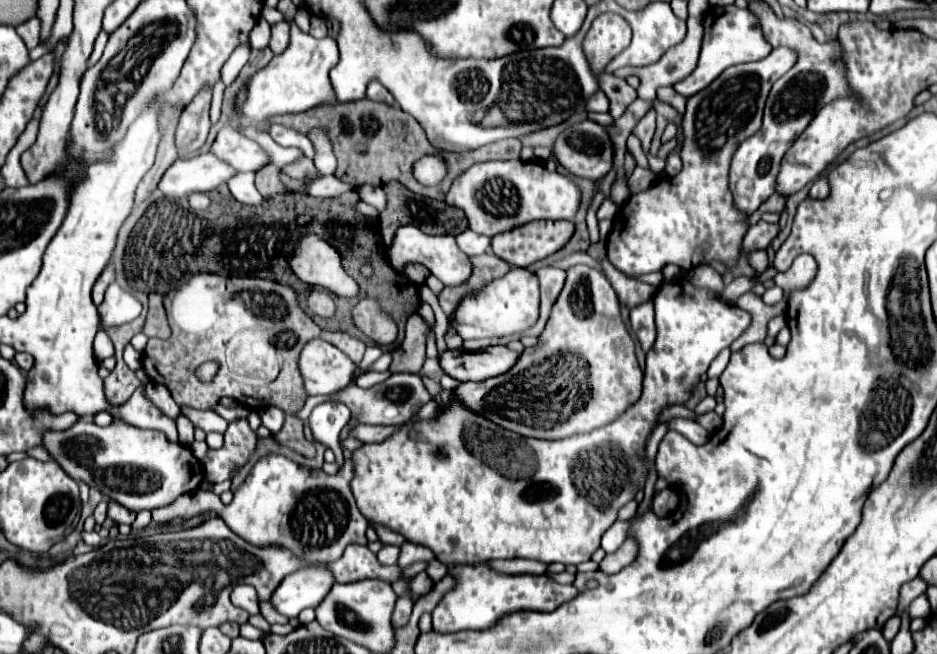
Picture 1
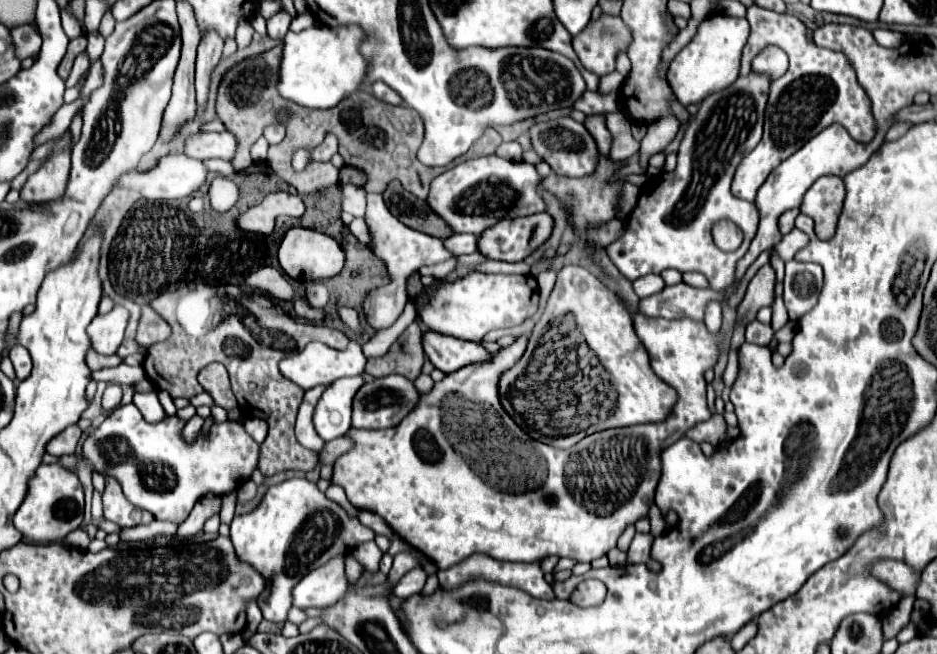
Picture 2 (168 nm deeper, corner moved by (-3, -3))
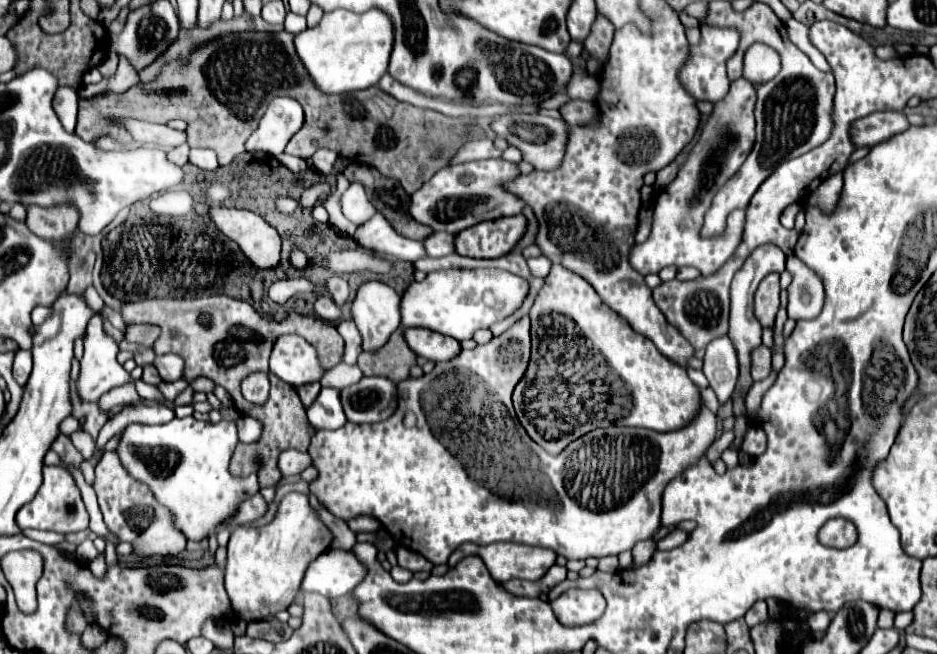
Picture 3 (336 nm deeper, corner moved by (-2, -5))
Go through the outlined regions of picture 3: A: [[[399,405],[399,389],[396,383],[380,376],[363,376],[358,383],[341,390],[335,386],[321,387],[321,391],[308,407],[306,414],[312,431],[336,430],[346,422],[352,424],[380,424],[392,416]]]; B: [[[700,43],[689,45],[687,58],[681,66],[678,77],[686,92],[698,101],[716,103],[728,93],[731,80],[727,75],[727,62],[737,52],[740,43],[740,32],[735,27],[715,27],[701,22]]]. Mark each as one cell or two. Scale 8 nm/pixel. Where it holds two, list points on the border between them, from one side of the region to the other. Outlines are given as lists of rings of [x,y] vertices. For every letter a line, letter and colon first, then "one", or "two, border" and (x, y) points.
A: two, border (341, 390), (339, 395), (341, 407), (348, 421)
B: one

